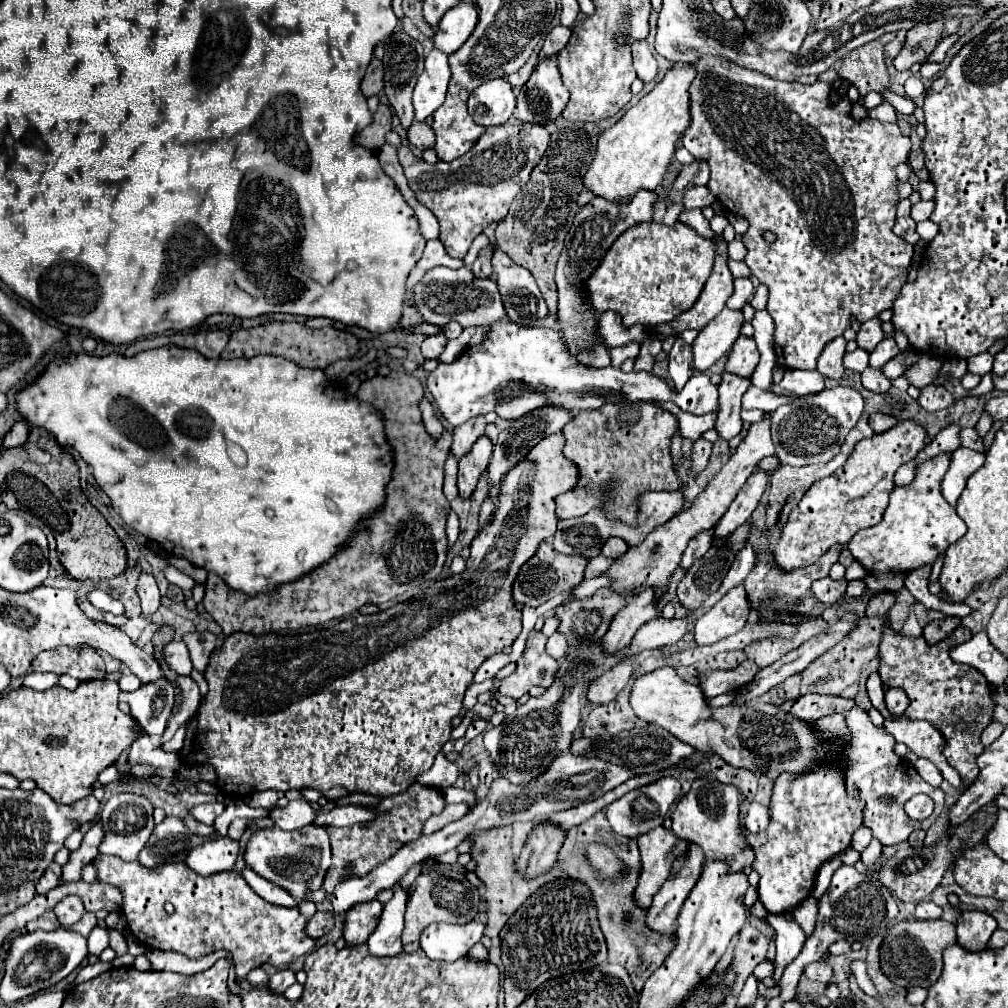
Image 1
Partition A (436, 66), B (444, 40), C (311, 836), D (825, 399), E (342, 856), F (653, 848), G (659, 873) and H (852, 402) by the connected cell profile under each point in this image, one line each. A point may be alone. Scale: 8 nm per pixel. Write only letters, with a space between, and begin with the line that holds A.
A
B
C
D H
E
F G

